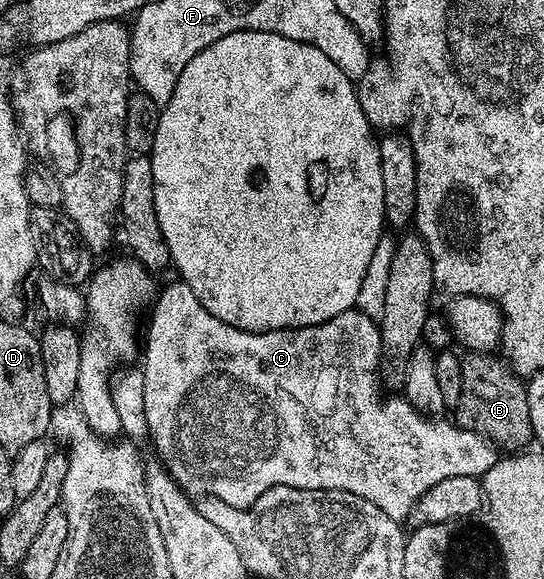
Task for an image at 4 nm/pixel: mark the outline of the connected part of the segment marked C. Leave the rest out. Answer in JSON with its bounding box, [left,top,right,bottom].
[142,280,498,520]

